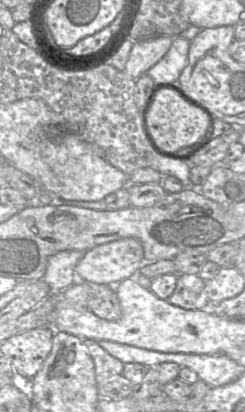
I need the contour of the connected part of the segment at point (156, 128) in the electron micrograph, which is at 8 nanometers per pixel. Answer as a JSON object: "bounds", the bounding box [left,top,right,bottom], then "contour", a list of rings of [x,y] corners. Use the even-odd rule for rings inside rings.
{"bounds":[147,89,208,153],"contour":[[[161,89],[147,115],[148,130],[154,143],[168,153],[176,153],[196,143],[205,133],[208,116],[200,108],[184,101],[174,90]]]}

